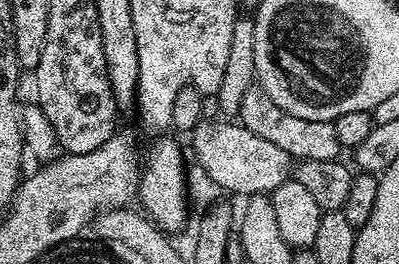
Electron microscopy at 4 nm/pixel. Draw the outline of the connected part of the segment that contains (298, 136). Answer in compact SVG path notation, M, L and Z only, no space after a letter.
M252 87L245 91L245 99L241 99L237 121L258 138L264 138L268 142L272 142L274 146L281 147L292 159L334 161L340 156L341 146L332 122L297 119L297 115L289 115L289 111L277 107L277 103L273 103L273 99L269 99L269 95L261 87Z

